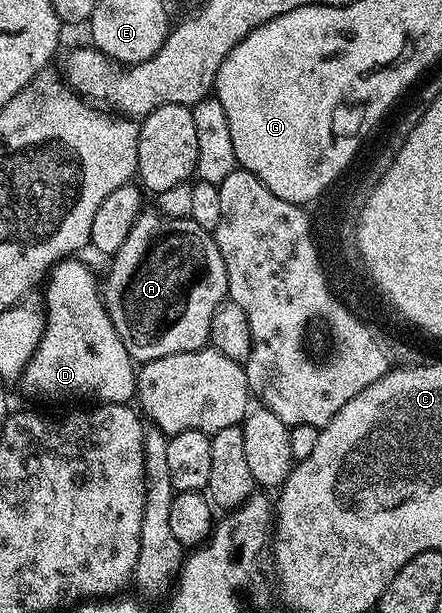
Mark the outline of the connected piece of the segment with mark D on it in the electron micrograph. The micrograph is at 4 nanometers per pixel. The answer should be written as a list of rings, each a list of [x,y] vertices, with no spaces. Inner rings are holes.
[[[67,258],[54,265],[48,273],[45,281],[46,300],[44,299],[44,311],[46,313],[46,325],[44,334],[40,338],[40,346],[32,354],[28,366],[22,371],[20,387],[26,396],[31,396],[34,400],[90,400],[86,402],[97,402],[98,404],[130,404],[136,396],[136,362],[124,350],[124,342],[120,342],[120,334],[116,334],[116,326],[112,326],[112,318],[108,318],[106,313],[106,301],[100,291],[100,280],[94,277],[94,272],[85,264],[82,258]]]

